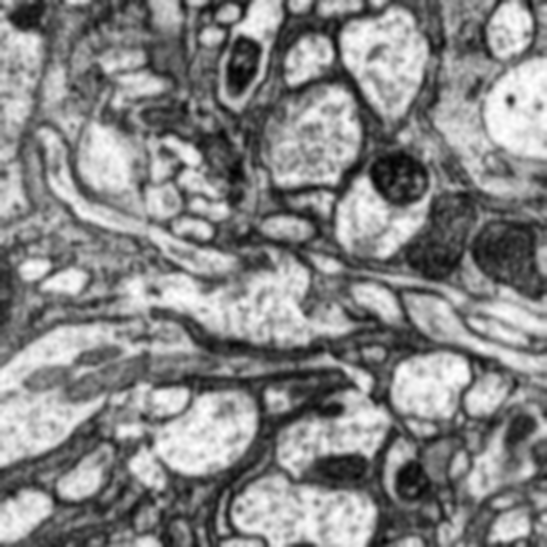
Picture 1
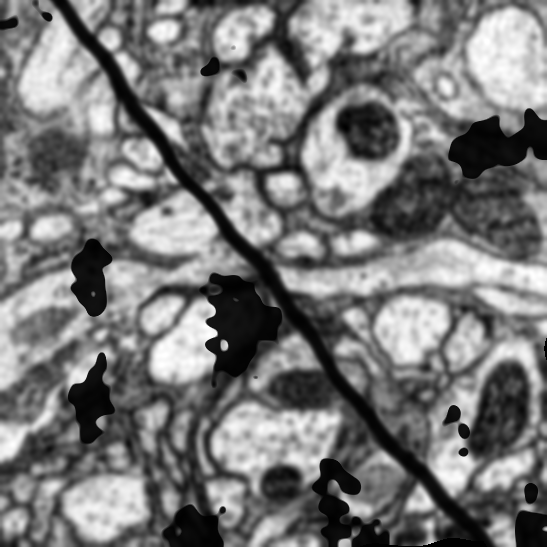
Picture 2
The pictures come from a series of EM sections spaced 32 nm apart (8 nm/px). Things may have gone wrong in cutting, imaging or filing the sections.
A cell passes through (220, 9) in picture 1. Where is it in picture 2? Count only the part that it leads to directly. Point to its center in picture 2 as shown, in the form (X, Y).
(172, 5)

